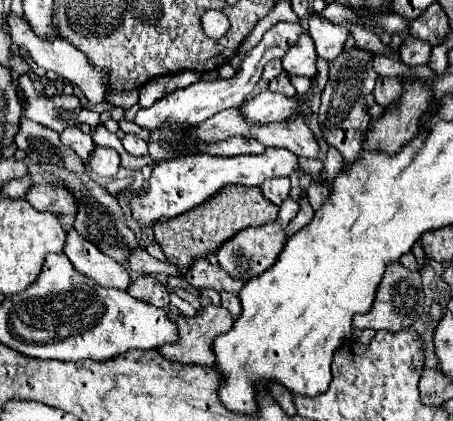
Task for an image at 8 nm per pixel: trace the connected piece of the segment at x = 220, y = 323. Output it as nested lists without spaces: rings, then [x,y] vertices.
[[[169,306],[169,320],[173,320],[173,324],[177,324],[179,340],[175,344],[163,344],[157,350],[161,352],[161,356],[165,356],[171,362],[199,364],[199,366],[213,366],[215,354],[211,352],[211,344],[213,344],[213,340],[219,334],[229,332],[231,326],[233,326],[233,318],[231,318],[231,314],[223,306],[207,306],[207,308],[201,308],[197,312],[197,316],[193,316],[193,318],[181,316],[175,306]]]

